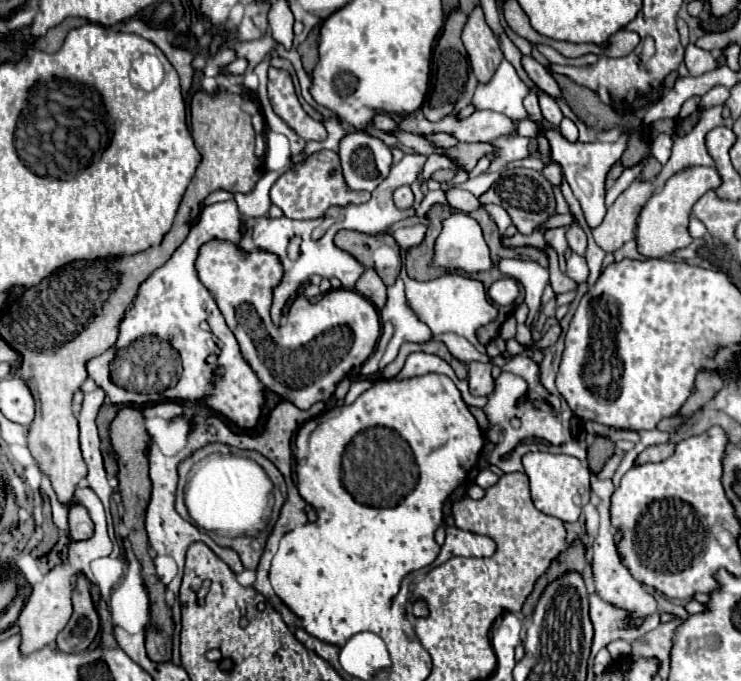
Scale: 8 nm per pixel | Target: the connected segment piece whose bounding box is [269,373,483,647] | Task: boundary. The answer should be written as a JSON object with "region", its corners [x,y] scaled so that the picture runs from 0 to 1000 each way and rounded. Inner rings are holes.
{"region":[[[590,548],[541,559],[511,557],[501,571],[487,577],[479,592],[449,598],[409,624],[409,633],[401,639],[404,724],[425,744],[428,765],[414,768],[406,780],[390,780],[379,791],[377,809],[366,827],[363,850],[377,880],[406,909],[409,924],[417,932],[455,950],[463,950],[484,927],[511,932],[509,915],[517,903],[528,903],[528,883],[538,871],[541,853],[552,841],[582,830],[592,815],[592,800],[587,797],[584,783],[598,765],[598,739],[609,721],[630,703],[633,692],[645,678],[649,656],[649,630],[622,586],[622,577],[606,554]],[[487,630],[525,630],[525,642],[514,642],[514,656],[498,683],[501,703],[476,703],[476,712],[490,712],[490,718],[474,724],[463,709],[460,668],[466,653],[482,636],[490,636]]]}

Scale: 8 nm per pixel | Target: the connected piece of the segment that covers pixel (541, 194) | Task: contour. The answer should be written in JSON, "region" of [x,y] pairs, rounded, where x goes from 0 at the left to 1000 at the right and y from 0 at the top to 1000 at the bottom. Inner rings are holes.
{"region":[[[695,245],[695,248],[687,248],[682,257],[676,257],[676,263],[671,263],[660,275],[660,280],[655,280],[646,289],[646,298],[649,301],[668,298],[668,301],[679,304],[687,313],[698,339],[706,345],[717,345],[725,330],[730,330],[738,319],[744,319],[749,313],[749,286],[746,286],[744,269],[733,260],[733,254],[709,248],[709,245]]]}

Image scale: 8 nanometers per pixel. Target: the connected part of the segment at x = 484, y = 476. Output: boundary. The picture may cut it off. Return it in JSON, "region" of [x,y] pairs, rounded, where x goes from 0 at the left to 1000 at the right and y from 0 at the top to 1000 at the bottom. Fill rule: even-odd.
{"region":[[[652,689],[652,692],[641,700],[641,709],[644,709],[646,715],[652,715],[652,718],[657,718],[657,715],[668,712],[671,706],[673,706],[673,700],[671,700],[663,689]]]}

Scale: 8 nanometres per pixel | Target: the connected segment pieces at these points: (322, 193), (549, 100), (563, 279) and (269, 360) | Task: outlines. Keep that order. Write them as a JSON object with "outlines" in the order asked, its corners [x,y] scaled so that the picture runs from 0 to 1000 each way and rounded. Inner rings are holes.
{"outlines":[[[[441,219],[412,231],[406,239],[398,239],[366,275],[366,295],[390,322],[430,322],[449,301],[457,301],[457,304],[484,301],[484,298],[493,298],[498,289],[501,289],[498,280],[468,278],[468,269],[463,266],[463,257],[457,254],[457,228]]],[[[730,140],[727,142],[727,154],[730,154],[730,163],[733,163],[735,178],[752,186],[757,181],[757,175],[760,175],[760,166],[757,166],[752,148],[746,142],[741,142],[741,140]]],[[[735,366],[738,377],[741,377],[741,401],[744,401],[744,421],[749,427],[749,433],[754,430],[765,430],[779,424],[779,416],[773,410],[768,410],[752,389],[752,372],[746,366]]],[[[282,354],[269,369],[266,401],[290,436],[347,554],[363,574],[393,589],[404,601],[417,601],[428,589],[441,589],[476,536],[490,536],[503,518],[509,495],[513,495],[510,454],[474,424],[447,424],[428,445],[404,433],[387,460],[387,474],[379,480],[368,477],[363,451],[382,395],[377,380],[366,372],[341,366],[336,374],[328,374],[314,357]]]]}

